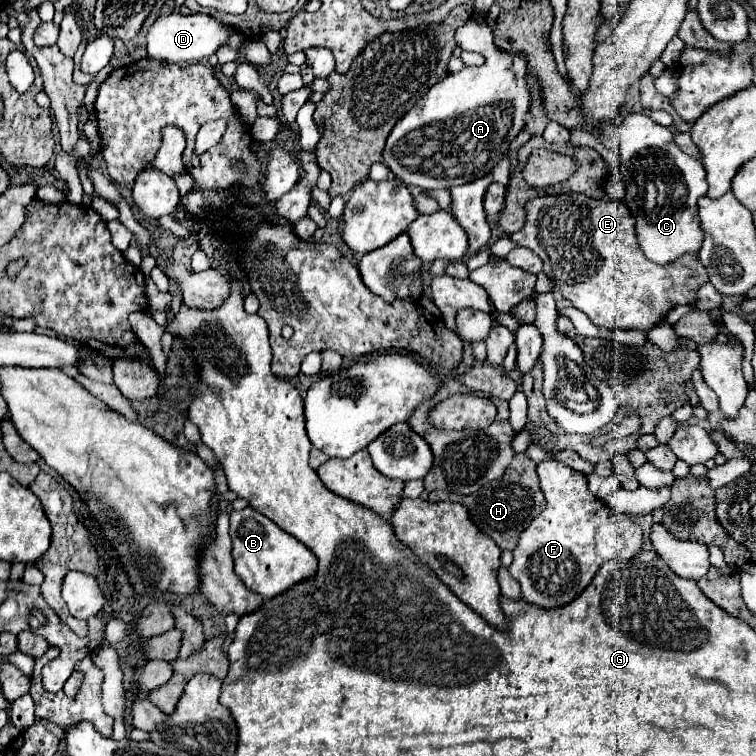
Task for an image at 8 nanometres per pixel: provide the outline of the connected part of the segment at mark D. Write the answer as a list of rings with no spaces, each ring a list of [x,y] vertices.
[[[172,11],[170,15],[158,17],[152,23],[152,27],[148,29],[146,51],[148,51],[148,57],[156,59],[156,61],[196,63],[196,61],[208,59],[212,53],[216,53],[216,49],[226,43],[228,31],[230,29],[224,23],[220,23],[218,19],[212,19],[212,17],[204,15],[204,13],[186,17],[186,15],[180,15],[180,13]]]

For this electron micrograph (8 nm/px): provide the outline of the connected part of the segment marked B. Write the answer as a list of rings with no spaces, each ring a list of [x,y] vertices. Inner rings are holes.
[[[252,507],[230,513],[230,537],[236,575],[252,593],[258,593],[262,599],[276,597],[294,583],[316,573],[316,557],[312,551]]]

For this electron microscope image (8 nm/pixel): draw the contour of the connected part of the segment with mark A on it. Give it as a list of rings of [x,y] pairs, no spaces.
[[[470,19],[466,25],[462,25],[456,31],[456,41],[484,41],[470,47],[478,47],[478,53],[486,57],[486,63],[482,67],[462,69],[460,73],[448,75],[444,81],[430,87],[430,91],[394,125],[386,139],[382,153],[384,165],[388,165],[400,181],[412,187],[450,189],[454,185],[464,185],[472,179],[490,175],[502,161],[504,151],[526,125],[526,113],[530,111],[532,101],[532,91],[528,85],[528,57],[522,51],[508,53],[496,47],[492,27],[486,25],[484,19]]]

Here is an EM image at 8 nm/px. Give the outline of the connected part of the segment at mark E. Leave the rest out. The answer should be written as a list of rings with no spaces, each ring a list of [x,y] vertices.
[[[580,193],[566,195],[548,195],[536,197],[528,205],[528,219],[522,231],[510,236],[522,247],[532,249],[544,263],[544,275],[556,285],[564,299],[568,299],[576,309],[584,311],[592,323],[606,329],[640,329],[648,331],[658,325],[670,309],[676,305],[688,305],[696,299],[696,291],[708,281],[708,273],[696,255],[684,255],[668,267],[660,267],[646,259],[636,243],[636,221],[628,207],[610,197],[592,199]]]

